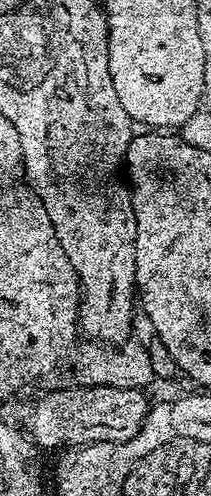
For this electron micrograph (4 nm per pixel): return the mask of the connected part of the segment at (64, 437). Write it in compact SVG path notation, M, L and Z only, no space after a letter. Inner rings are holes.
M85 384L46 392L30 408L25 431L39 449L78 448L82 444L127 440L142 429L151 401L146 401L142 388L121 388L103 384Z

